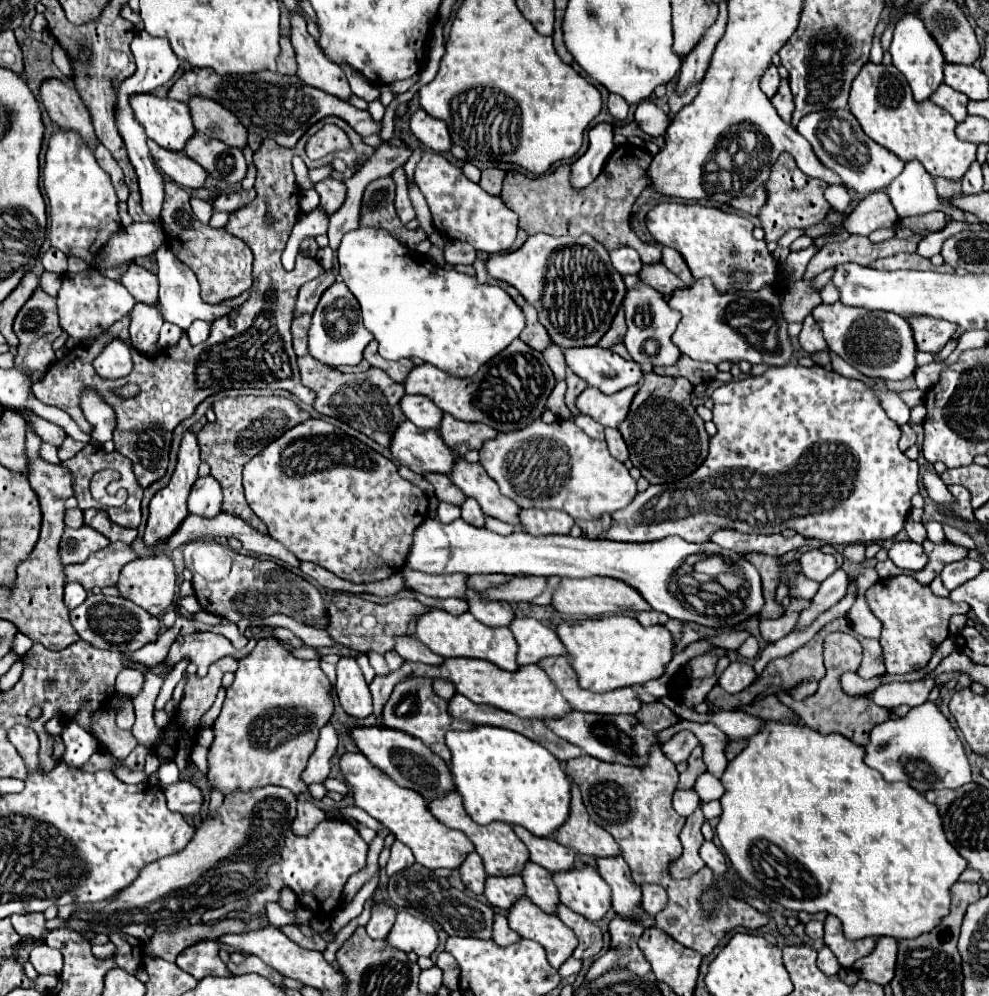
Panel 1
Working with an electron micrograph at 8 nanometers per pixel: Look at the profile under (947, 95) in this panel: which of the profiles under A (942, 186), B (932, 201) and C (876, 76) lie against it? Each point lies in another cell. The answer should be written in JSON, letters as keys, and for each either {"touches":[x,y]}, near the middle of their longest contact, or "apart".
{"A":"apart","B":"apart","C":{"touches":[944,110]}}

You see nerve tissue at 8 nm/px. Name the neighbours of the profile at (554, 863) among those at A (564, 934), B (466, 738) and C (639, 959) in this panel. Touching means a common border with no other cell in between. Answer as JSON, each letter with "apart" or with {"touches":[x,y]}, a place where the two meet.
{"A":"apart","B":{"touches":[531,833]},"C":"apart"}

